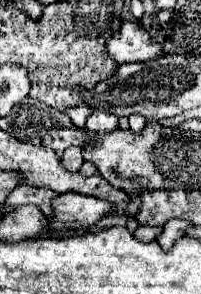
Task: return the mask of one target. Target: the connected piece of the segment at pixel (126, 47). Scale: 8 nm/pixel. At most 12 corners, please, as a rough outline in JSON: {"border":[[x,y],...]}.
{"border":[[122,22],[106,54],[118,64],[164,54],[136,22]]}

